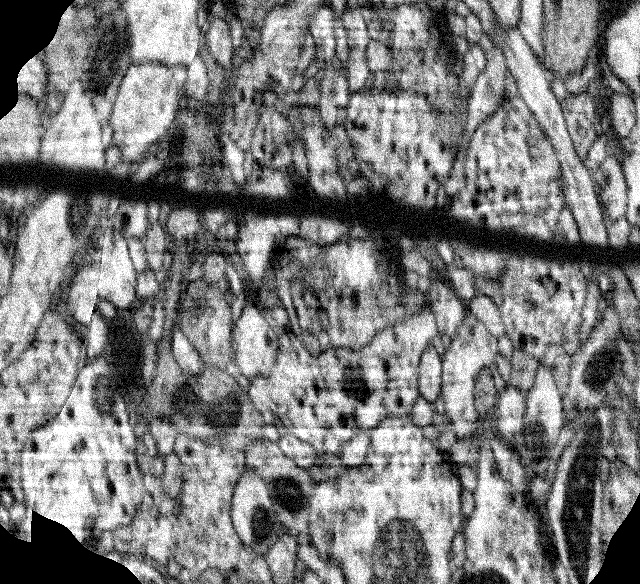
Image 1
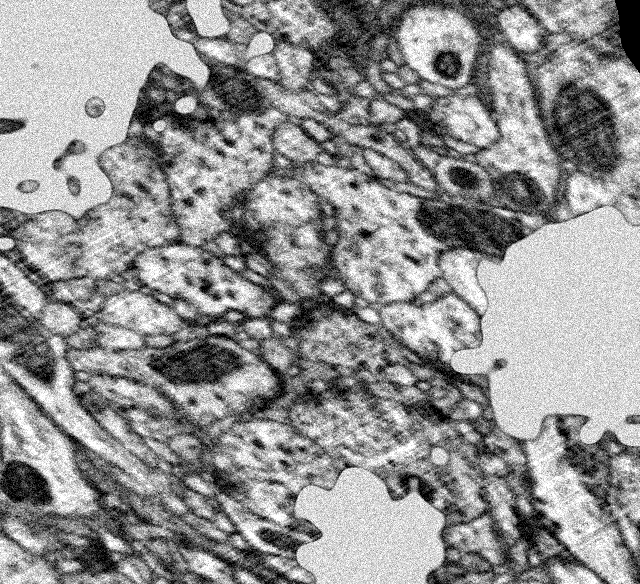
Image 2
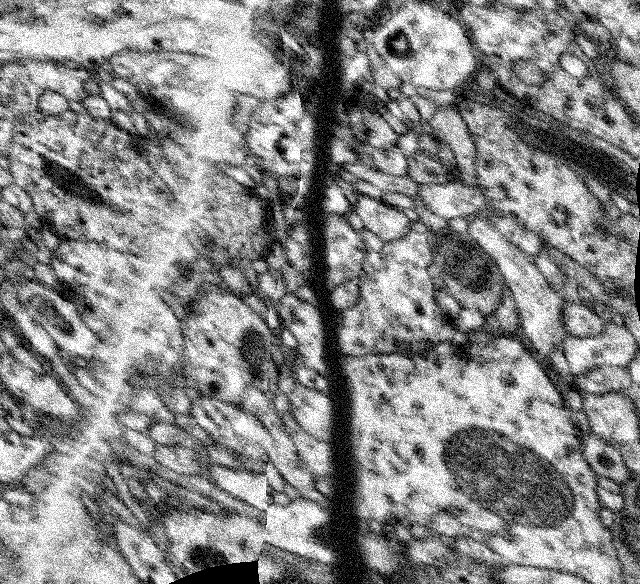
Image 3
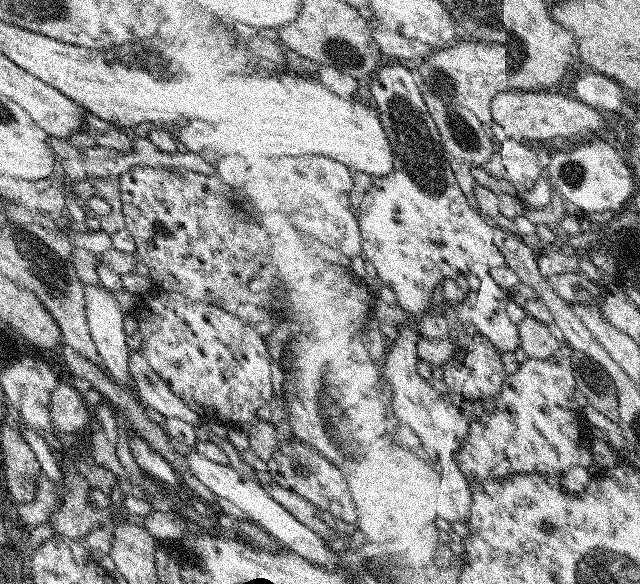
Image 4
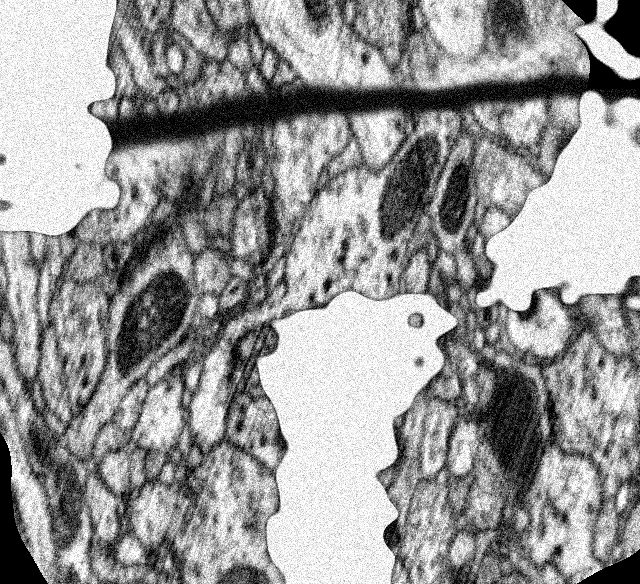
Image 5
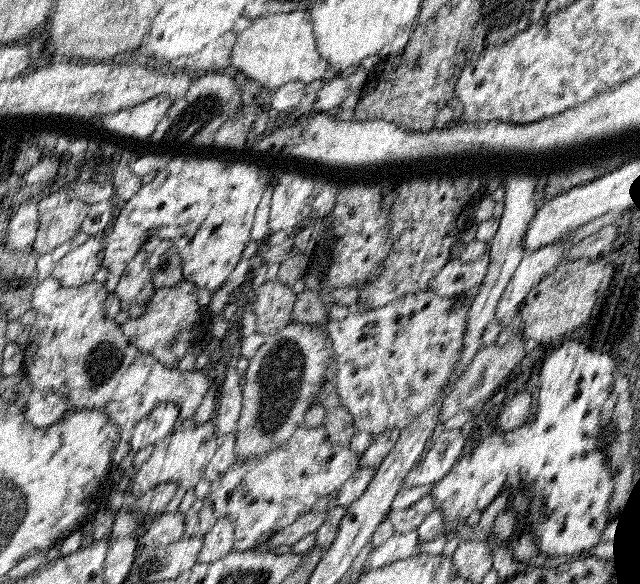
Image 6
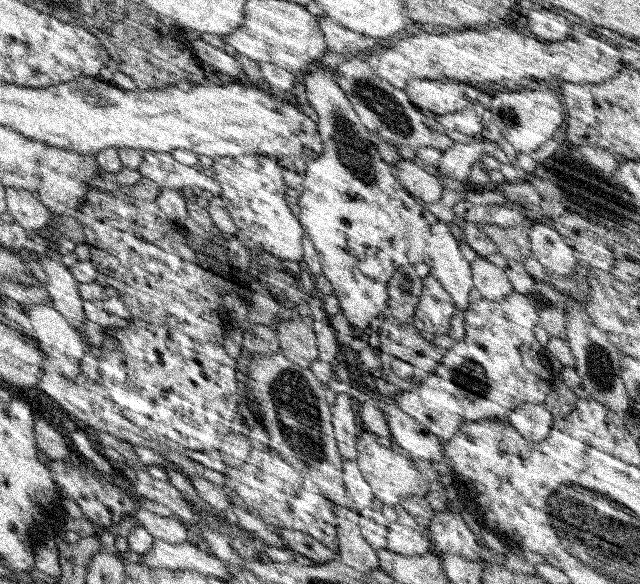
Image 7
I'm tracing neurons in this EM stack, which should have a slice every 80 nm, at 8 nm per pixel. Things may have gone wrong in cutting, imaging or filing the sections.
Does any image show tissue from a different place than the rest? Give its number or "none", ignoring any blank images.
none

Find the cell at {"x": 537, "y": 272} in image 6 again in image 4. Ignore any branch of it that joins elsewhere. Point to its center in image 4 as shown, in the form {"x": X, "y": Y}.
{"x": 105, "y": 318}

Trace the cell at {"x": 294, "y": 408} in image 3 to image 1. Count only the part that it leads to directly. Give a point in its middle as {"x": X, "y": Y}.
{"x": 471, "y": 348}

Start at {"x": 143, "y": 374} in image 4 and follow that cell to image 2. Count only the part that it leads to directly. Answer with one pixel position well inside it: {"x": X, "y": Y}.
{"x": 268, "y": 538}

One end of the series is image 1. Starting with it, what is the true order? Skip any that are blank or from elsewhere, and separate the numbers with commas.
1, 6, 7, 5, 4, 2, 3

